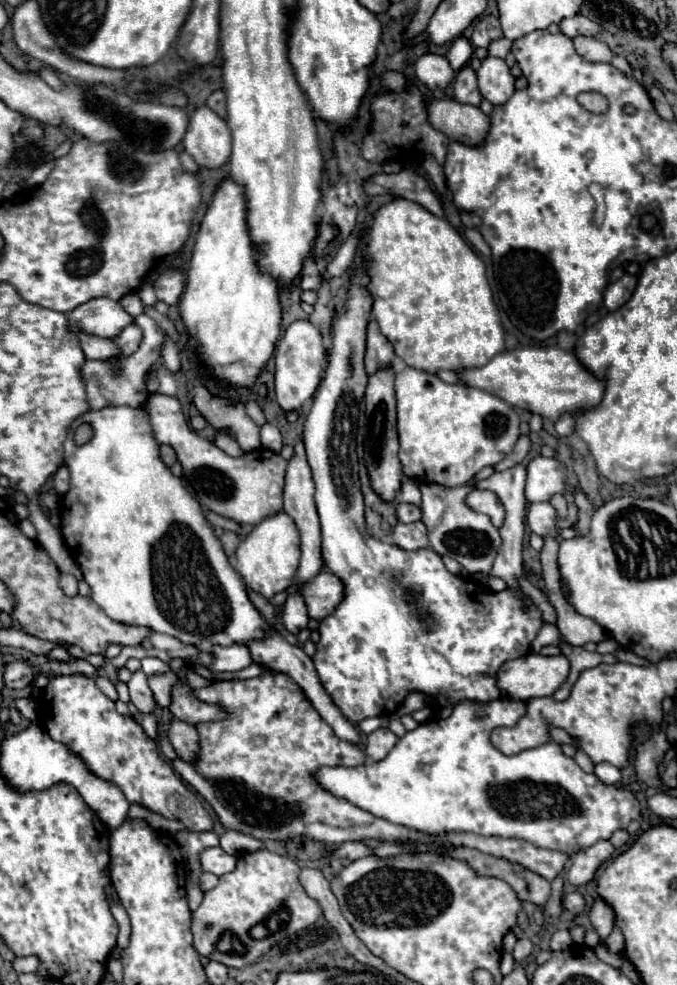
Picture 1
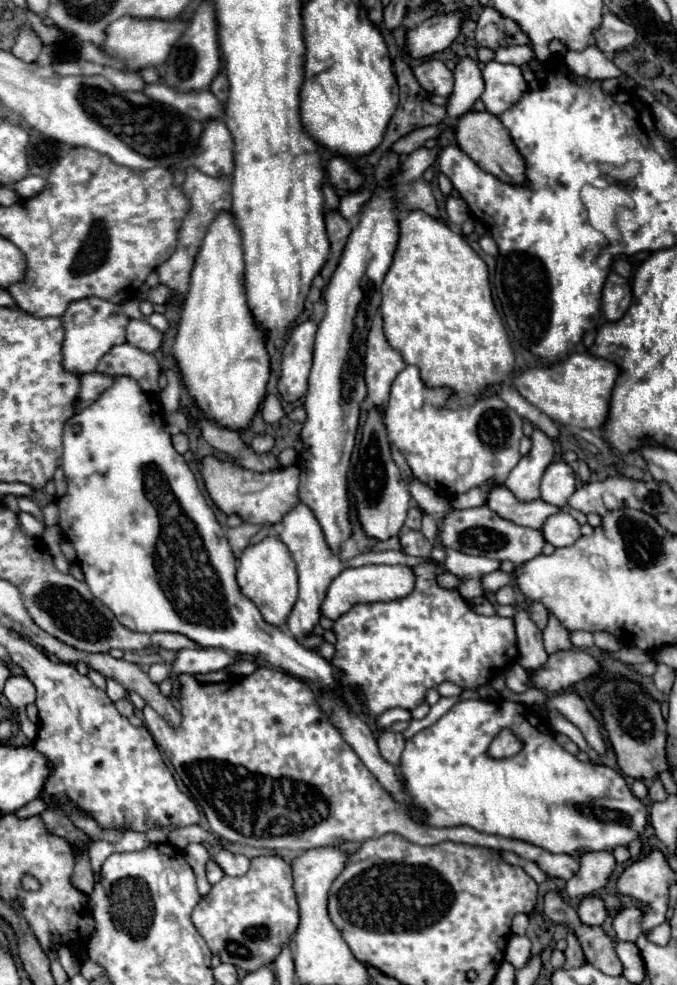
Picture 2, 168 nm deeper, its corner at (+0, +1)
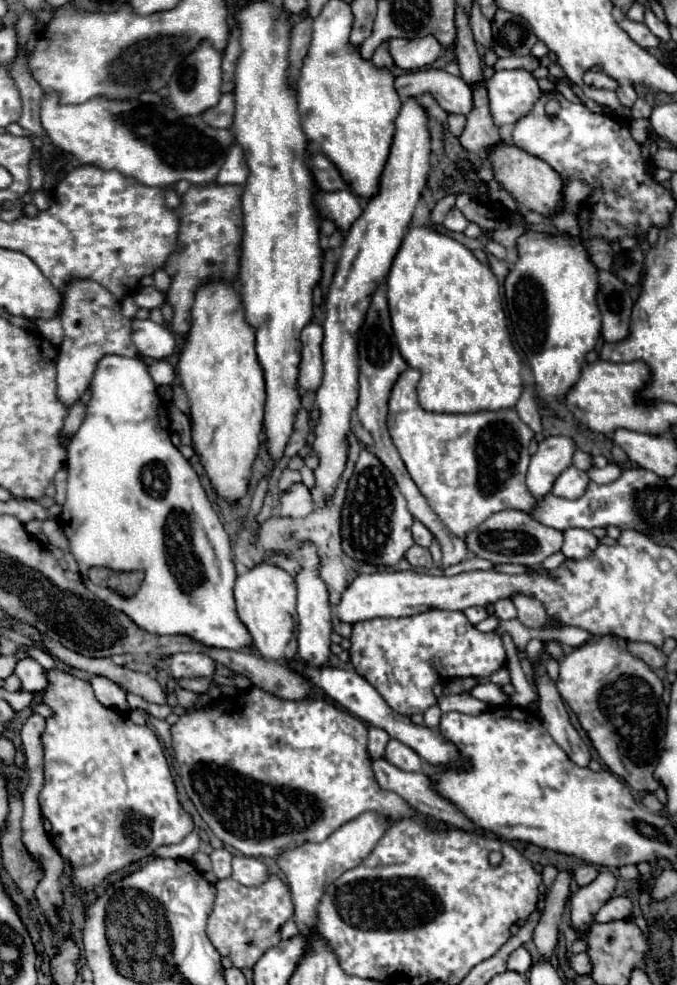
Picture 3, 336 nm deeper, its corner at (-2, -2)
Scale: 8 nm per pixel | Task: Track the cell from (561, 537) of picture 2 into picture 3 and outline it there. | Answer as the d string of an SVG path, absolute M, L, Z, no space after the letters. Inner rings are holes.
M571 527L571 529L563 531L563 535L565 535L565 543L563 543L561 553L567 559L585 559L599 545L599 539L591 531L587 531L587 529L575 529L575 527Z

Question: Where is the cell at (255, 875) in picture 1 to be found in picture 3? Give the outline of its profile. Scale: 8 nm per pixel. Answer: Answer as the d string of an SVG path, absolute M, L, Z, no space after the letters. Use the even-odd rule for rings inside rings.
M269 875L269 881L259 887L243 887L231 877L219 879L215 887L217 899L209 915L207 935L217 947L217 951L223 957L229 957L237 969L253 967L269 947L281 941L279 929L289 917L293 917L293 901L289 887L275 875Z

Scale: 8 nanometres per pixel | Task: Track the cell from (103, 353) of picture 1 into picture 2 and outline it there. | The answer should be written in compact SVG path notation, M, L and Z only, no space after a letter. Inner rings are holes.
M121 344L111 348L99 364L97 372L109 374L109 376L131 376L147 394L157 394L157 376L159 376L159 364L153 354L147 354L135 346Z

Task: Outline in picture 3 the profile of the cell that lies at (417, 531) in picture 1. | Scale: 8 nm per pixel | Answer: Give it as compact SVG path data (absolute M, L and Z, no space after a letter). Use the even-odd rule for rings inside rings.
M413 545L413 547L407 551L405 559L407 559L413 567L423 567L423 569L431 569L431 567L433 567L433 559L431 559L429 549L419 547L419 545Z

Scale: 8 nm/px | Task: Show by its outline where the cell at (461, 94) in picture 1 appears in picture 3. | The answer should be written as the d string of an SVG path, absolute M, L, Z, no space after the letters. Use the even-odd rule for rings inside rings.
M463 7L455 11L455 27L457 27L457 63L461 69L461 77L467 85L475 85L483 81L481 73L481 57L477 53L477 45L469 27L469 13Z

